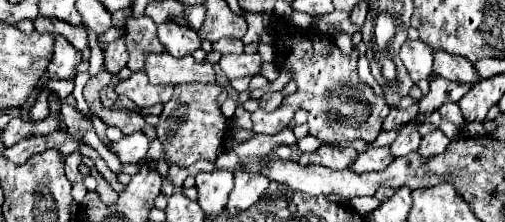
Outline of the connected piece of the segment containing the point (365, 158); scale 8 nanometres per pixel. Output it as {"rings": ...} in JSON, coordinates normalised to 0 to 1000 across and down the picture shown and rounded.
{"rings":[[[735,662],[735,671],[711,689],[707,716],[691,743],[691,761],[703,779],[758,770],[774,725],[778,725],[778,707],[774,707],[770,662]]]}

